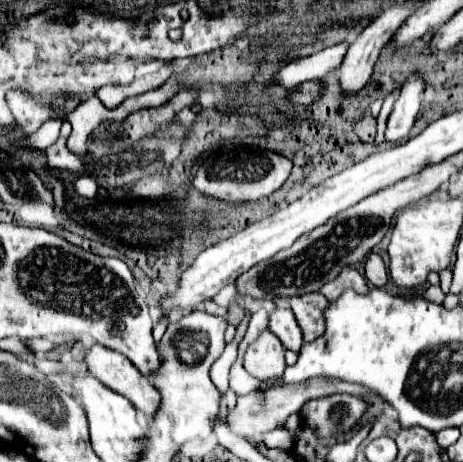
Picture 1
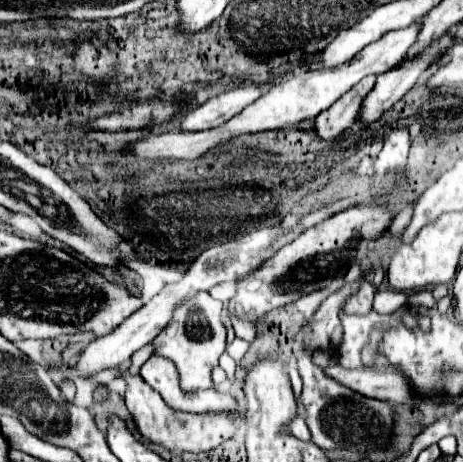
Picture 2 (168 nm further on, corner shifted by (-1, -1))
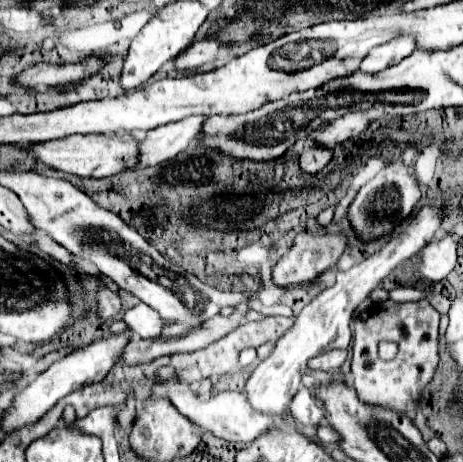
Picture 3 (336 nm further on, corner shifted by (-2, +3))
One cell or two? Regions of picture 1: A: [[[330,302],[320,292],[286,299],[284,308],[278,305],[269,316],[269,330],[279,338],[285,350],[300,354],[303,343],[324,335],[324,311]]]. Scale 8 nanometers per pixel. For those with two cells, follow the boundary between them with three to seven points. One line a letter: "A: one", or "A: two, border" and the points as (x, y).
A: two, border (286, 306), (296, 318), (296, 323), (304, 341)

